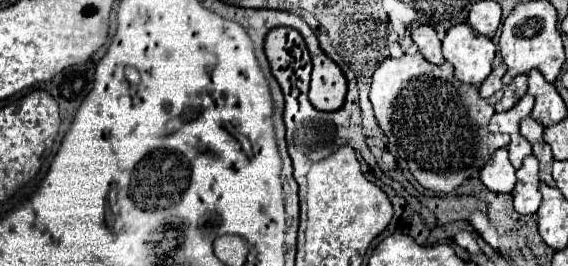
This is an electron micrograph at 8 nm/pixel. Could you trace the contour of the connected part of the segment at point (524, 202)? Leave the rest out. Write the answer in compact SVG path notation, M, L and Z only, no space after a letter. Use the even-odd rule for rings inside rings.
M528 155L524 159L524 165L516 171L518 183L512 191L514 197L514 209L520 215L532 215L540 207L540 193L538 193L538 159L534 155Z

